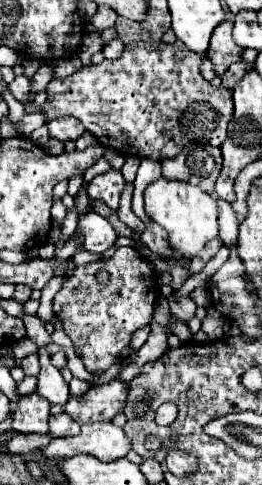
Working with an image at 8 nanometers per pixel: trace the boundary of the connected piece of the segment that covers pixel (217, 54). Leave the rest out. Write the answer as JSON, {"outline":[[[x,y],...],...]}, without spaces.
{"outline":[[[225,21],[221,23],[213,37],[211,37],[211,45],[209,45],[209,51],[207,51],[207,57],[213,61],[215,65],[215,73],[221,77],[229,67],[231,63],[237,63],[241,59],[241,47],[237,47],[237,43],[233,41],[233,23]]]}

